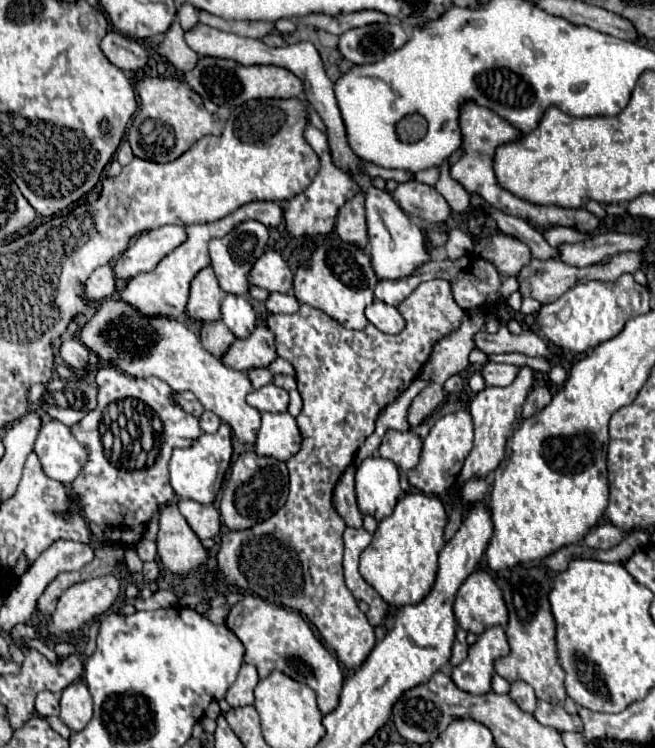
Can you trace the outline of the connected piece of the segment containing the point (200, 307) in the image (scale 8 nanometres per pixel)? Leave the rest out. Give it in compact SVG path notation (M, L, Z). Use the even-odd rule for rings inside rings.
M211 266L199 270L191 282L191 294L187 302L187 314L195 320L213 322L219 318L219 306L223 300L223 290L215 280Z

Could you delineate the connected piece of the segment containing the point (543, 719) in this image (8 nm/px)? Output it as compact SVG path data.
M539 702L537 704L537 710L533 714L541 724L545 726L551 726L555 730L581 730L581 720L579 716L573 716L573 714L567 714L561 706L553 706L549 702Z

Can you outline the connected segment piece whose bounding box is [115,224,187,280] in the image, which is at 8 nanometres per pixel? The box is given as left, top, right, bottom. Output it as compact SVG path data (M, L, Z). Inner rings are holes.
M167 224L155 230L143 232L135 244L131 244L115 262L117 280L129 280L141 272L149 272L157 262L187 240L185 226Z

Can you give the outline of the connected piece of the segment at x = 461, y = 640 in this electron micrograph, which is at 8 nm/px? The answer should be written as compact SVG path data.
M459 628L457 630L457 636L455 636L455 642L453 642L453 648L451 648L451 666L459 664L459 660L465 660L467 658L469 646L465 642L465 636L467 636L467 632Z

